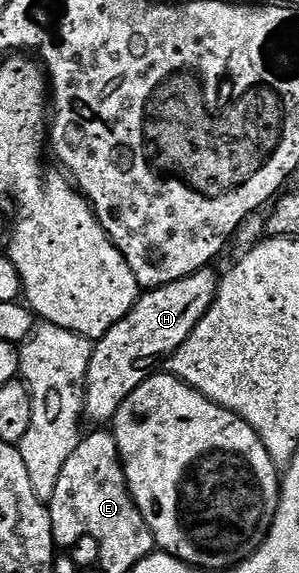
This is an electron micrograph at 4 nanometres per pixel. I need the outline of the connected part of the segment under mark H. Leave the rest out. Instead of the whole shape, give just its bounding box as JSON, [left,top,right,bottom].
[85,269,219,425]

